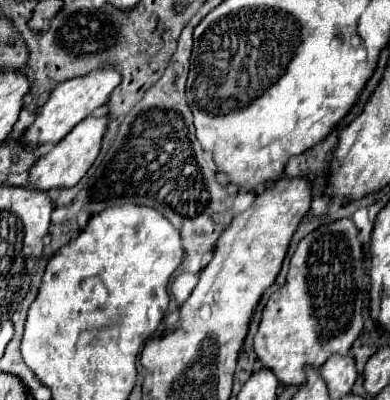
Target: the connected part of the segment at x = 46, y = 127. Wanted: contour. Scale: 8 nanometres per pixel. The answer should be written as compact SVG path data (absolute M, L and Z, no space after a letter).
M108 67L108 69L94 69L86 77L74 77L74 79L68 79L66 83L60 83L50 93L50 99L38 109L36 121L28 127L22 139L22 145L48 145L48 143L54 145L60 139L64 139L82 119L86 119L98 107L108 103L110 93L120 85L120 79L122 75L116 69Z

